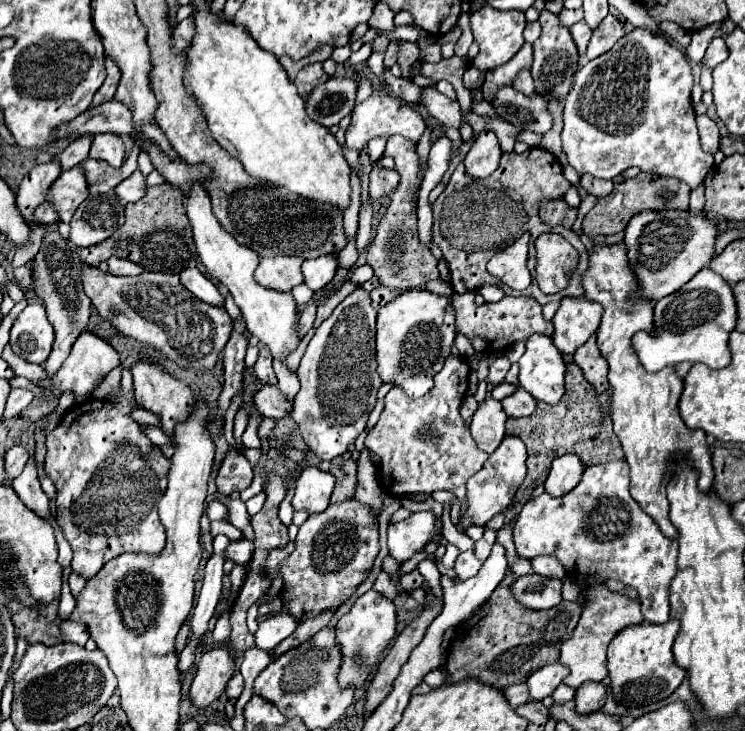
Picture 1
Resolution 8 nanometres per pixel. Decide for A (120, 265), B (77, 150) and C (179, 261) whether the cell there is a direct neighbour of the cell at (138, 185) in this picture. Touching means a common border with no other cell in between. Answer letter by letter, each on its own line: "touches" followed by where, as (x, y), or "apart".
A: apart
B: apart
C: touches (137, 199)

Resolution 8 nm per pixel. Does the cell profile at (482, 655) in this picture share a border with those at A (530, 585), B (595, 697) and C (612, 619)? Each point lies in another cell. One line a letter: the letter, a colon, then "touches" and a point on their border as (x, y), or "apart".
A: touches (529, 607)
B: apart
C: touches (571, 633)

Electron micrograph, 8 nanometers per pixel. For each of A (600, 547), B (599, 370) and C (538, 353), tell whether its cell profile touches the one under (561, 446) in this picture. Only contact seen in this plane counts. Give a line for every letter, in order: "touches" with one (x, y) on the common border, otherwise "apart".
A: touches (605, 461)
B: touches (587, 379)
C: touches (562, 394)

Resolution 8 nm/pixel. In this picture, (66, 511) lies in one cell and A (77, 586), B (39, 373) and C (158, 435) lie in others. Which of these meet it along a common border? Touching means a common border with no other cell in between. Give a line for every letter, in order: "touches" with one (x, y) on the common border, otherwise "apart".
A: touches (80, 575)
B: apart
C: touches (149, 438)

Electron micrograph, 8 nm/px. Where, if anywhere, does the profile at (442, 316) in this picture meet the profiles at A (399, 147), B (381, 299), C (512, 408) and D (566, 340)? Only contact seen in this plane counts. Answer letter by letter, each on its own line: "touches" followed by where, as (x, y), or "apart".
A: touches (408, 289)
B: touches (389, 301)
C: apart
D: apart

